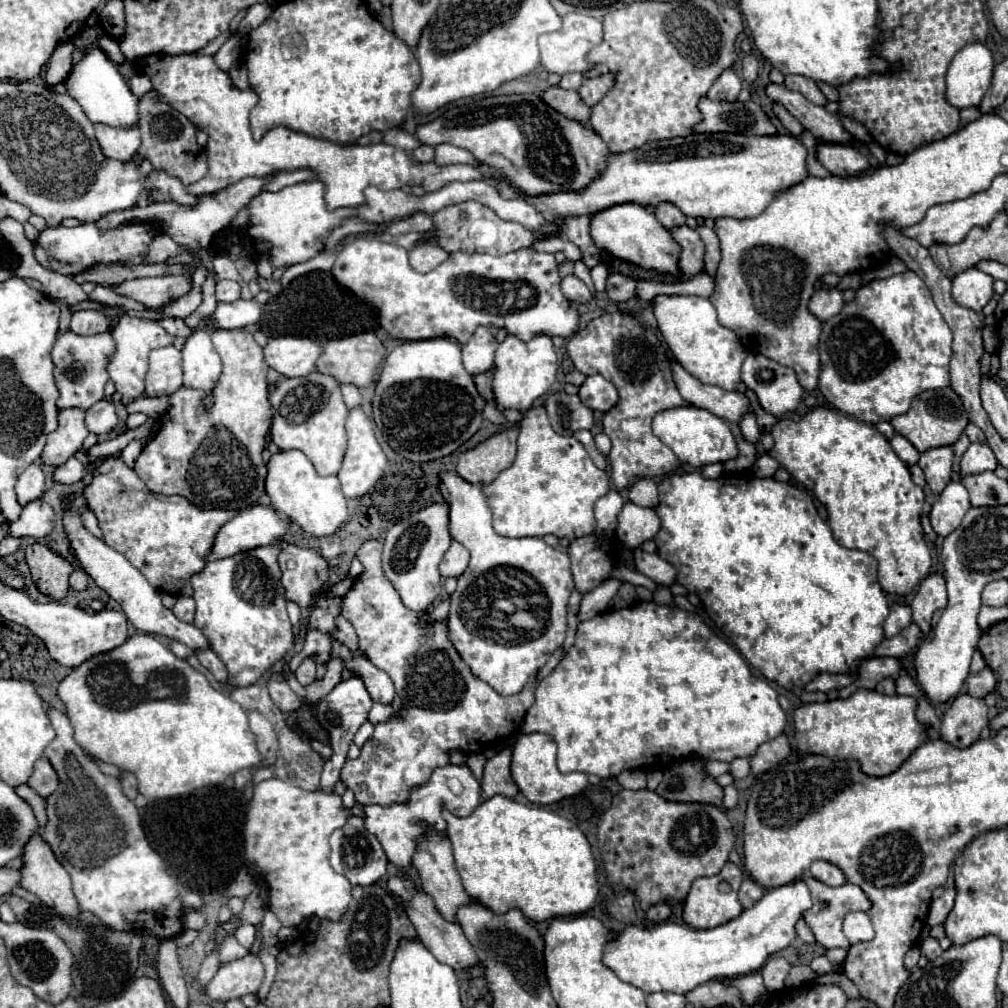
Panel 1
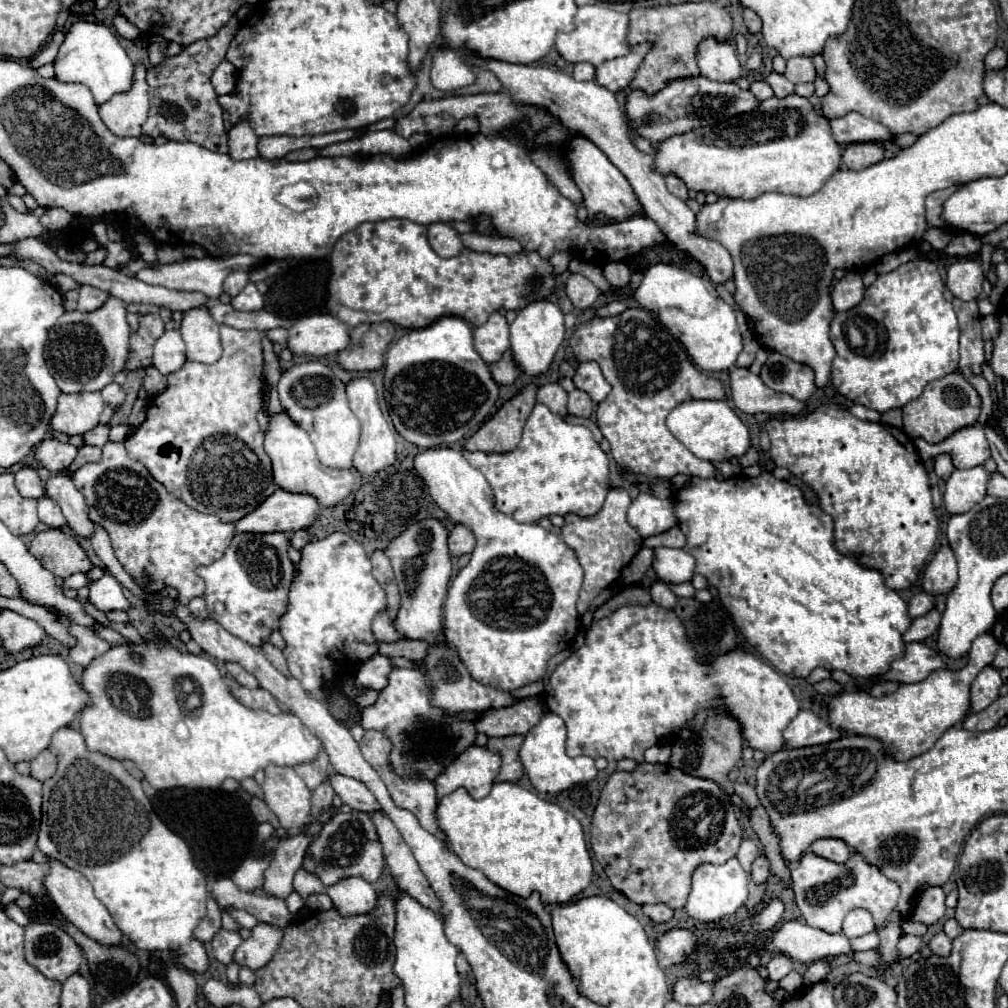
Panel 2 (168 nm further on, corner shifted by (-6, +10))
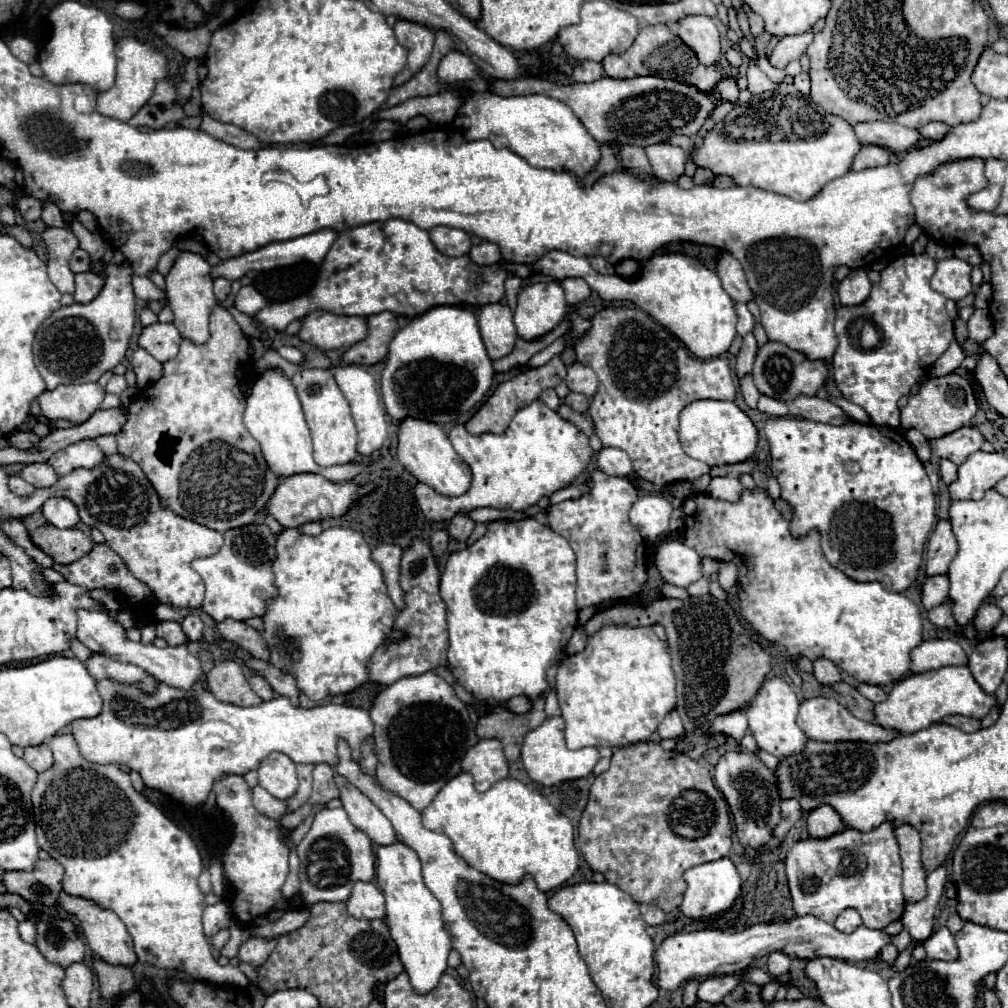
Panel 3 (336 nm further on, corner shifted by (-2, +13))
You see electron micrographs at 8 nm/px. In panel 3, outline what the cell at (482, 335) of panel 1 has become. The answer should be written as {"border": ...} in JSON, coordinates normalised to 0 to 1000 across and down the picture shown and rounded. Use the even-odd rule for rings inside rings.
{"border":[[[483,302],[475,310],[475,327],[487,357],[503,353],[513,337],[513,325],[509,321],[509,310],[503,302]]]}

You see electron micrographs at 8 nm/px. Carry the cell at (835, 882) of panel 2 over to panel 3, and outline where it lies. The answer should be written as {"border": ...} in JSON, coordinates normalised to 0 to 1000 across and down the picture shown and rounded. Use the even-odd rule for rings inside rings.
{"border":[[[880,813],[864,825],[838,821],[816,833],[793,833],[779,851],[789,907],[805,907],[826,917],[838,901],[848,901],[860,921],[878,921],[892,913],[898,903],[898,891],[894,885],[892,837],[886,821],[886,815]]]}

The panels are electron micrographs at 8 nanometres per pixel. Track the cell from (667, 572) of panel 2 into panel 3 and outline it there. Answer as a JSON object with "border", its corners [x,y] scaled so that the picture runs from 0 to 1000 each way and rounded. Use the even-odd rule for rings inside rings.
{"border":[[[674,536],[658,538],[652,544],[650,560],[652,560],[658,575],[668,581],[682,583],[684,579],[691,577],[697,571],[693,550]]]}

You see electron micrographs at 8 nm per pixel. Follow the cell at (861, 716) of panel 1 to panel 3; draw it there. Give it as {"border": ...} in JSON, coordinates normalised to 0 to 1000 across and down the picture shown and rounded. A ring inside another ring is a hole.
{"border":[[[938,661],[932,665],[904,669],[894,673],[882,687],[878,696],[868,698],[868,716],[878,722],[888,722],[896,728],[906,728],[910,724],[922,722],[941,708],[953,708],[963,712],[977,712],[981,704],[989,700],[987,688],[979,688],[965,673],[959,661]]]}

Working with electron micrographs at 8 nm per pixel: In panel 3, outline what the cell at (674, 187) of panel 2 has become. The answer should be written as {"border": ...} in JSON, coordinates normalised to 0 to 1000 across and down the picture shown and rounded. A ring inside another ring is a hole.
{"border":[[[654,141],[654,143],[642,145],[640,153],[642,153],[642,157],[646,161],[646,169],[652,177],[672,181],[672,177],[678,173],[682,151],[676,149],[674,145]]]}

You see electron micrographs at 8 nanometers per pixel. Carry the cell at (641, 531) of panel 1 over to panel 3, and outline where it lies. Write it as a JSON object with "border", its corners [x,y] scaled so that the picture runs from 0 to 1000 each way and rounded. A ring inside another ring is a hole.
{"border":[[[638,490],[626,502],[624,516],[640,534],[640,538],[648,540],[656,530],[664,526],[668,503],[656,490]]]}

